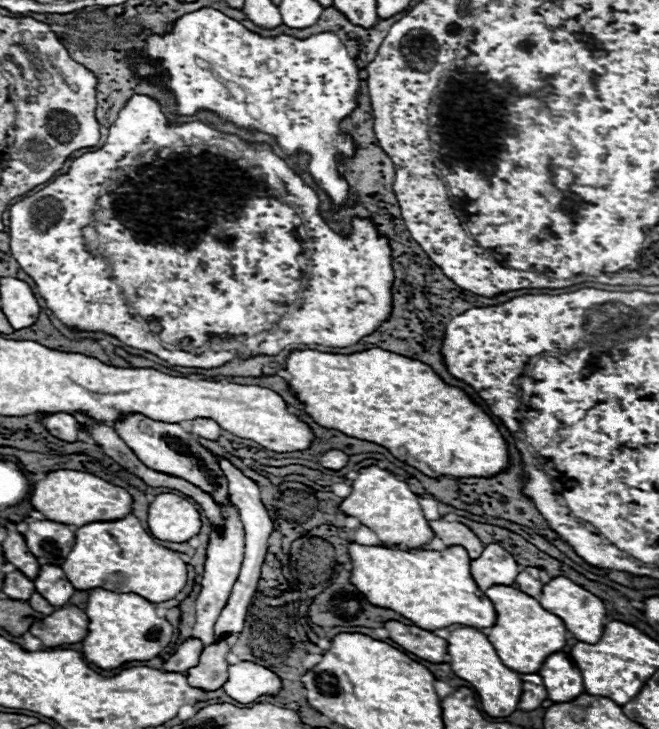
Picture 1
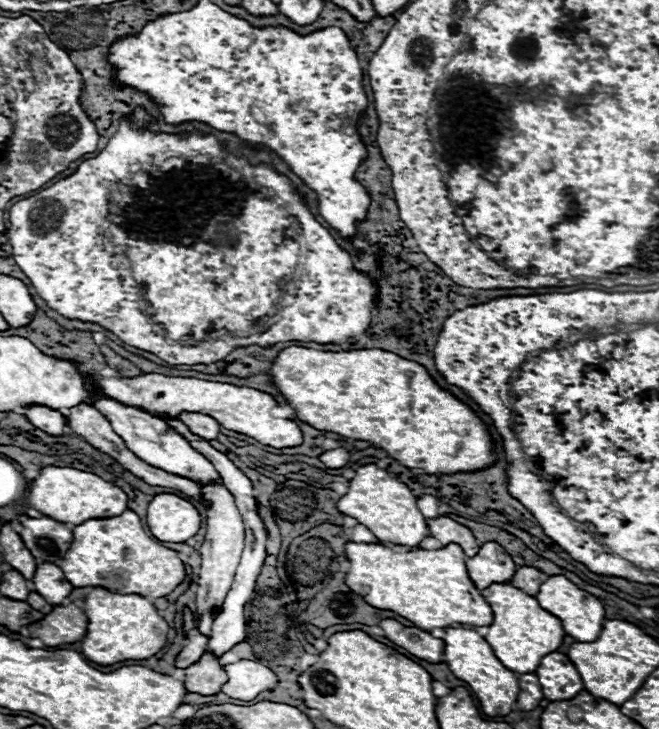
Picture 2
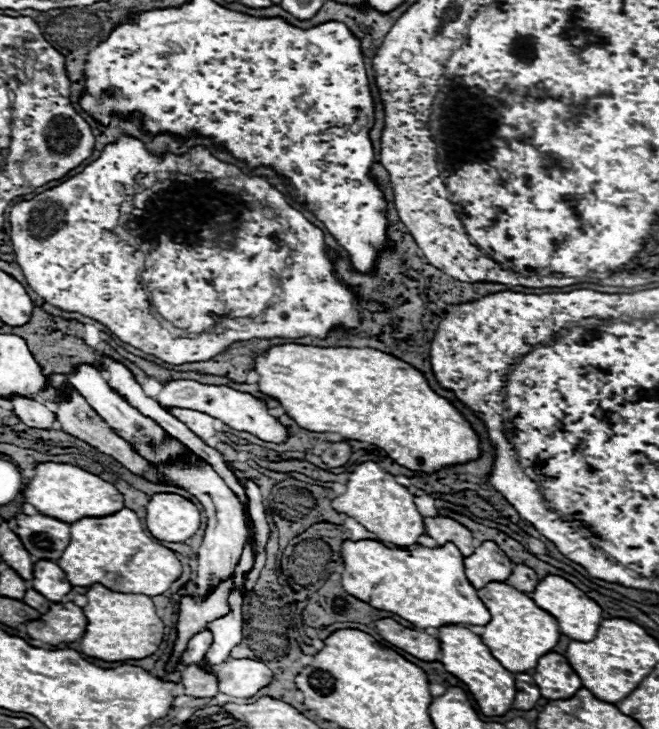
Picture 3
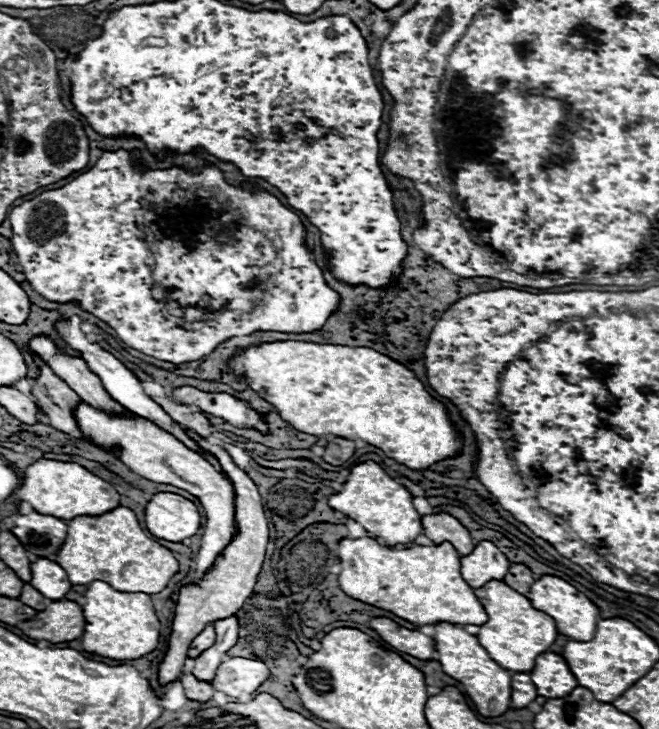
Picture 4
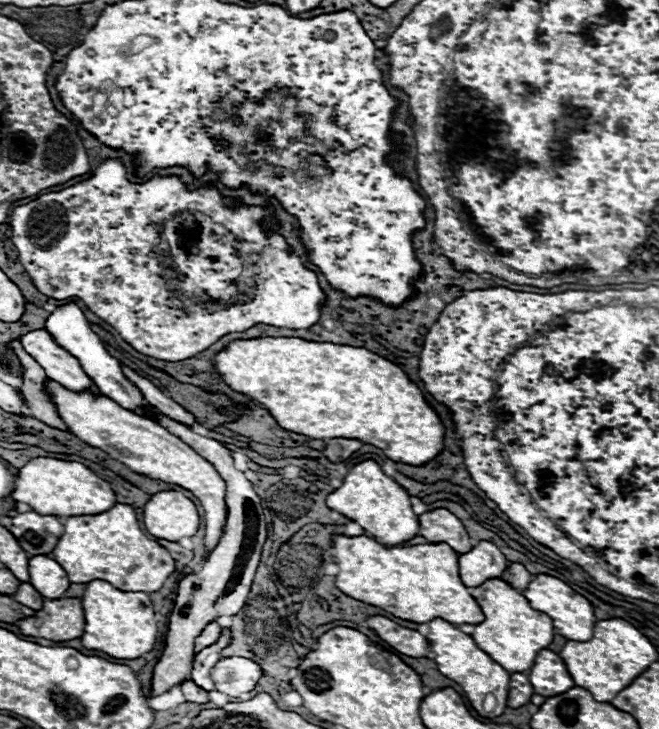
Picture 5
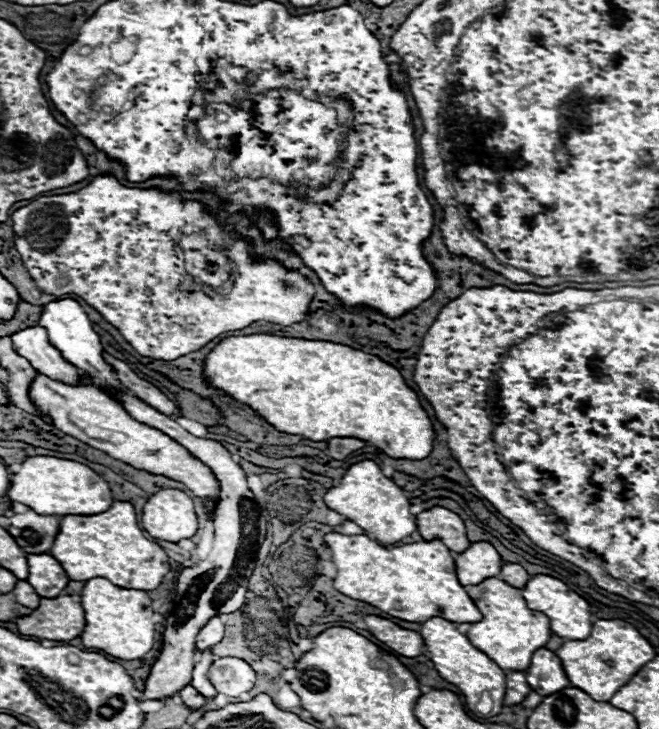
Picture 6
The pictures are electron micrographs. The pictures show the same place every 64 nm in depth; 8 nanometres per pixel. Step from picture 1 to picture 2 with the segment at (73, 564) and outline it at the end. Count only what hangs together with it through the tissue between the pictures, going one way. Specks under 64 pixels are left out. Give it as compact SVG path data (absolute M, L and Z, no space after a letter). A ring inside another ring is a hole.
M124 510L114 518L92 518L72 530L72 544L60 562L66 580L74 588L102 586L118 594L142 594L146 598L162 598L184 580L184 564L178 552L162 546L148 536L140 518L132 510Z

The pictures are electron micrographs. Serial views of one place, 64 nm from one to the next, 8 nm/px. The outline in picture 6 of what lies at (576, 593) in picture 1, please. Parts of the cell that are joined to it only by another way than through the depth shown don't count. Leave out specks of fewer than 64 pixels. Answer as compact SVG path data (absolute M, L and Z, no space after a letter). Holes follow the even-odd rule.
M536 574L522 588L522 596L524 596L528 608L544 612L550 618L550 630L556 636L560 636L564 640L582 640L582 638L590 636L590 628L594 624L594 616L590 612L590 604L582 596L572 592L558 578L552 578L552 576L546 576L546 574Z

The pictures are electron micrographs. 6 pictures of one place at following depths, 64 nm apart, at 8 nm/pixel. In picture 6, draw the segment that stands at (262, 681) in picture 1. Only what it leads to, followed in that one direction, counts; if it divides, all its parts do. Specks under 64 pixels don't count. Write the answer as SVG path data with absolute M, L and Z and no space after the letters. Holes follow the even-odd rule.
M226 656L216 658L212 662L212 666L208 668L208 680L212 682L218 694L240 696L254 686L256 672L250 668L248 662L234 656Z

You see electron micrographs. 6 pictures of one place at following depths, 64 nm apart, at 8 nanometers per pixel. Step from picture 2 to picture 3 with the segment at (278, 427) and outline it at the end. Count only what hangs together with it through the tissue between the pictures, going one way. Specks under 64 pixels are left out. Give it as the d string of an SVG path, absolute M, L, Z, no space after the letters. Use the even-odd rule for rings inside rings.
M174 380L164 386L164 390L158 394L156 400L164 408L176 406L176 408L190 408L190 410L204 412L212 418L222 420L224 424L228 424L234 430L250 432L266 442L284 442L286 440L286 428L280 422L276 422L276 418L272 418L268 414L268 408L264 406L264 402L256 400L250 394L242 394L238 390L232 390L228 386L206 386L206 384L198 384L194 380Z

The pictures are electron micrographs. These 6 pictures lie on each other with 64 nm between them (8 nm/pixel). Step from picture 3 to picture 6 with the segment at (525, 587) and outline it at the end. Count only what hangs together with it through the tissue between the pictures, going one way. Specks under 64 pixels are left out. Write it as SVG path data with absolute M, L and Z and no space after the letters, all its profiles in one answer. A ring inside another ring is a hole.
M508 562L508 564L502 566L498 578L504 580L506 584L514 586L514 588L524 588L524 584L526 584L532 576L530 576L520 564L510 564L510 562Z

